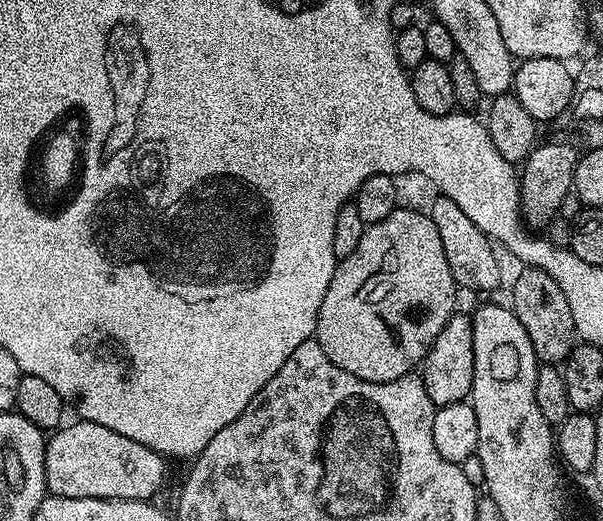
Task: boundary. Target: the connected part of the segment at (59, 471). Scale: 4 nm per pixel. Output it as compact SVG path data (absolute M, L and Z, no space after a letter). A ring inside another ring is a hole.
M78 419L77 424L66 423L64 426L56 429L45 441L45 487L54 496L63 498L103 498L104 500L147 500L152 501L153 495L165 484L165 462L166 457L132 438L123 438L123 434L115 434L115 430L107 430L107 426L99 426L90 420Z

